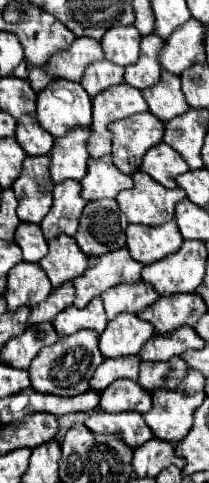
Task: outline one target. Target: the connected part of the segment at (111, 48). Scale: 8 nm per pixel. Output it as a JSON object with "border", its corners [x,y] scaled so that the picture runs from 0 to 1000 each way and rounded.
{"border":[[[545,54],[507,75],[488,79],[488,99],[507,112],[507,124],[622,137],[660,124],[670,112],[670,70],[641,54]]]}

